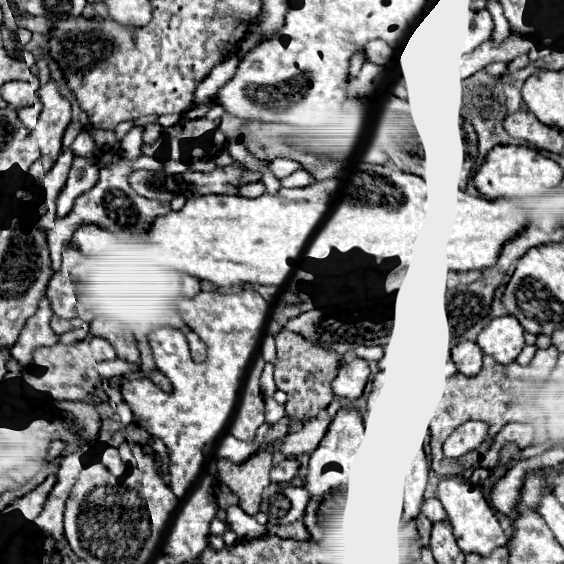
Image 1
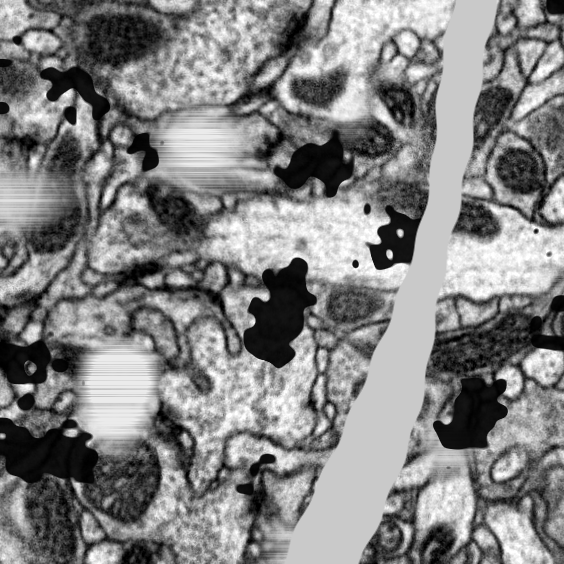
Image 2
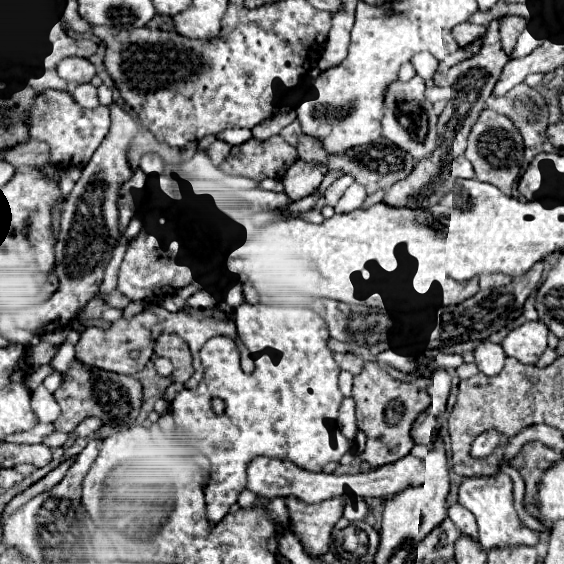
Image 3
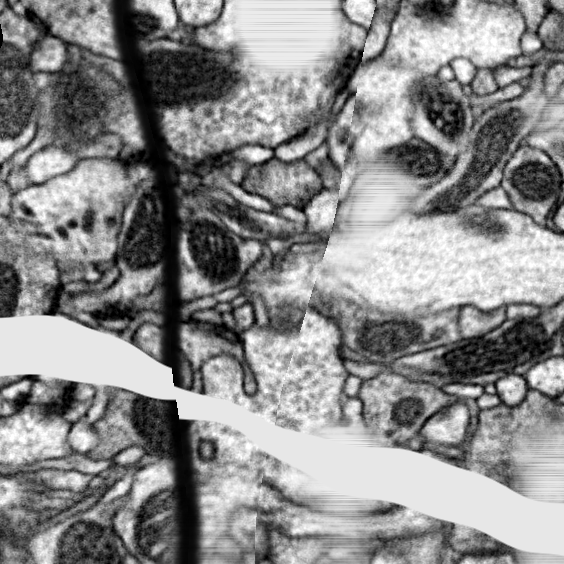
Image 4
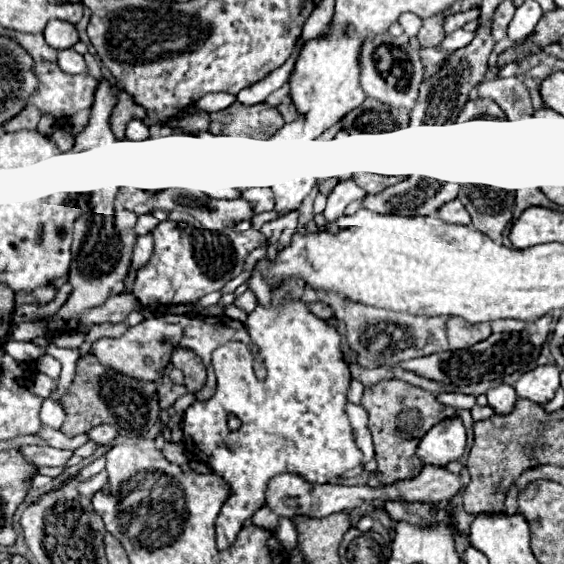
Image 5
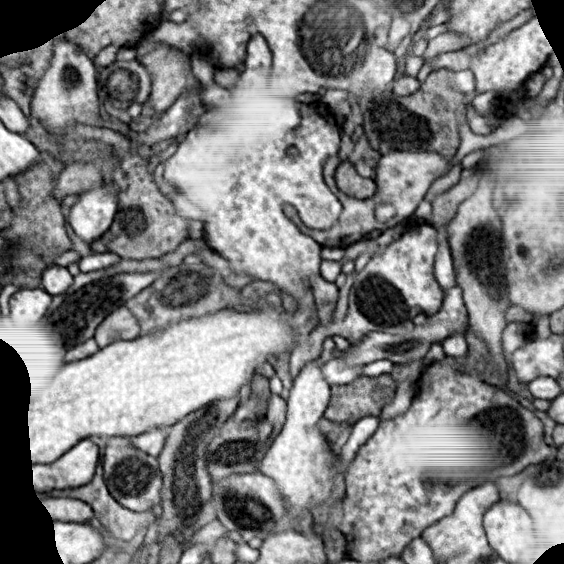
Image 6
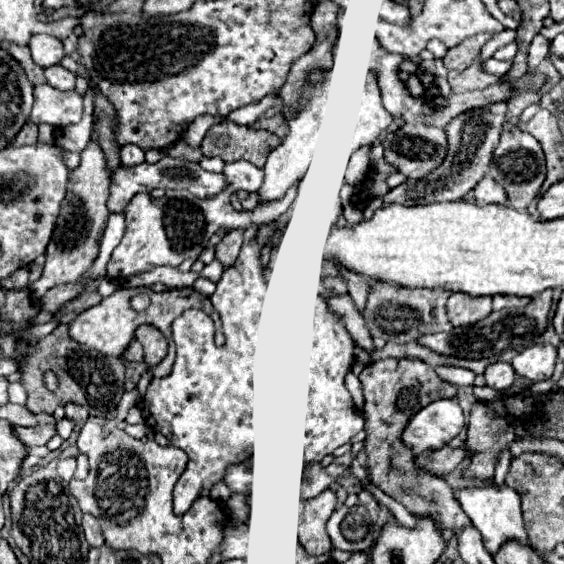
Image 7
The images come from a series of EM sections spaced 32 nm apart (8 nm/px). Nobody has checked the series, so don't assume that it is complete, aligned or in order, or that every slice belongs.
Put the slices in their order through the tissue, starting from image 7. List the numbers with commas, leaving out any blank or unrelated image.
7, 6, 5, 4, 3, 2, 1

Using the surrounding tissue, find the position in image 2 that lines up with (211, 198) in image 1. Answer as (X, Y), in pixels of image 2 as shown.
(264, 195)

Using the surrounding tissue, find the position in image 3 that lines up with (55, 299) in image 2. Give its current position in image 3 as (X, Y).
(86, 325)

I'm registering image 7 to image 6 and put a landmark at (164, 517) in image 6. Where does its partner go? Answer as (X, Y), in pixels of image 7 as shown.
(502, 116)

